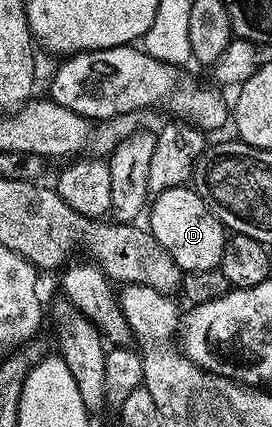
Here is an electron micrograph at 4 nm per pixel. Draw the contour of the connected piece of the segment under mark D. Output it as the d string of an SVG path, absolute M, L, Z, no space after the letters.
M183 185L157 192L149 204L149 215L150 234L156 237L156 241L160 241L160 245L164 245L164 249L168 249L172 261L176 261L176 265L182 268L183 272L203 271L218 266L228 232L212 213L212 209L204 205L193 186Z

